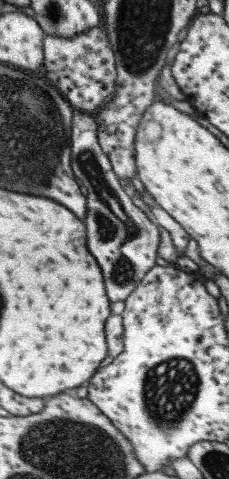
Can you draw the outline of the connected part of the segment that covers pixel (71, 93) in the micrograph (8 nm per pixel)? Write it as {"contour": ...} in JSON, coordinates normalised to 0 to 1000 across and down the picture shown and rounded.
{"contour":[[[406,54],[297,79],[197,71],[197,79],[183,81],[183,113],[188,163],[253,186],[319,230],[397,240],[472,209],[472,203],[485,203],[507,163],[498,119],[467,71],[432,56]]]}

